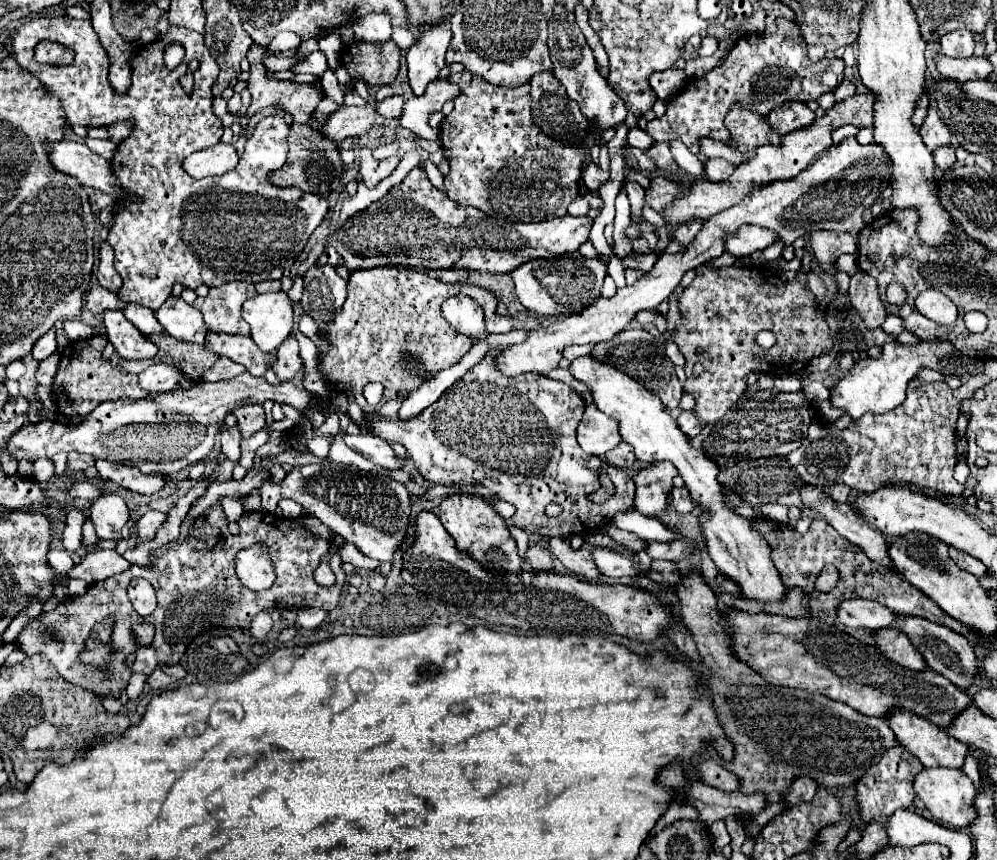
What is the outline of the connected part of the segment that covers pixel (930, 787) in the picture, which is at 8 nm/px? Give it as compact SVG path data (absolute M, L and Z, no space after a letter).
M924 768L914 780L914 790L916 790L918 798L926 804L932 818L936 818L942 824L948 824L948 826L954 826L954 828L964 828L964 826L970 826L976 818L974 798L976 798L978 792L972 784L972 780L962 770Z

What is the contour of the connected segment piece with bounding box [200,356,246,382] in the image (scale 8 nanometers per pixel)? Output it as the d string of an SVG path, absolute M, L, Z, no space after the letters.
M218 358L218 362L204 372L204 376L200 378L200 382L218 382L218 380L226 380L226 378L234 378L238 374L242 374L246 368L242 364L230 362L228 358Z

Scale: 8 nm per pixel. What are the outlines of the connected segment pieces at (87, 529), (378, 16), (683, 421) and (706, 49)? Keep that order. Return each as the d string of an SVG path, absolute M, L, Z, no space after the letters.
M86 520L82 526L82 546L94 546L96 542L98 542L98 536L94 532L94 526L90 520Z
M382 12L366 14L366 18L360 18L354 26L356 40L370 40L370 42L386 42L392 36L390 16Z
M680 412L680 416L678 416L676 422L678 422L680 430L684 430L684 434L688 438L698 436L700 430L702 430L702 424L700 424L700 420L698 420L698 416L694 412Z
M704 36L700 48L696 50L696 54L698 54L698 56L710 56L710 54L716 52L716 48L718 48L718 40L714 40L714 38L710 38L710 36Z

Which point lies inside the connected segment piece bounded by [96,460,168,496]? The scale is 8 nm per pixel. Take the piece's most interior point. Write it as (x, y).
(129, 477)

